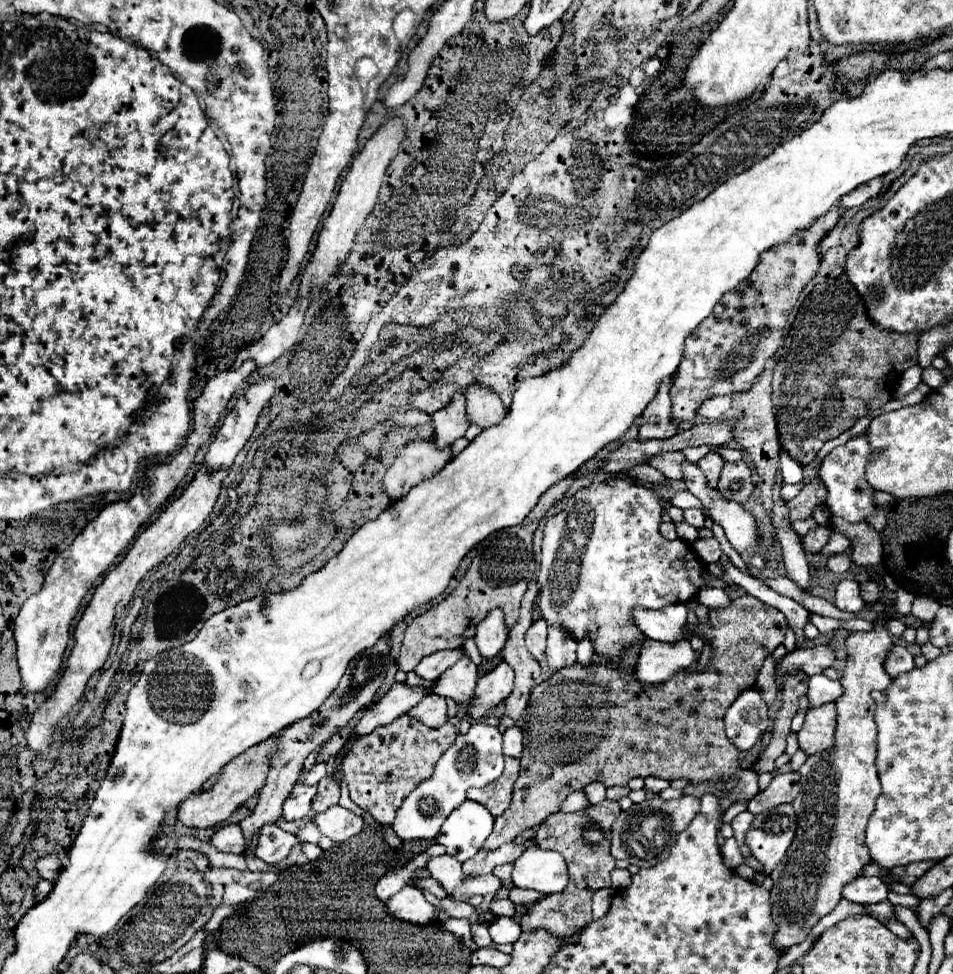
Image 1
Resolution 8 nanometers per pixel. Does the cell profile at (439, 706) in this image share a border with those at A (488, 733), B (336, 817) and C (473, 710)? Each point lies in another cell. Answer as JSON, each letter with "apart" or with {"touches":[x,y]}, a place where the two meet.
{"A":"apart","B":"apart","C":"apart"}

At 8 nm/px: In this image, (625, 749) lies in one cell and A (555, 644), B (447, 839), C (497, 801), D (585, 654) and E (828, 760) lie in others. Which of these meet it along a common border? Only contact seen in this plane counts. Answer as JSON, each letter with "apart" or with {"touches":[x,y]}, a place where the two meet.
{"A":{"touches":[567,667]},"B":{"touches":[489,835]},"C":{"touches":[512,789]},"D":{"touches":[584,665]},"E":"apart"}

